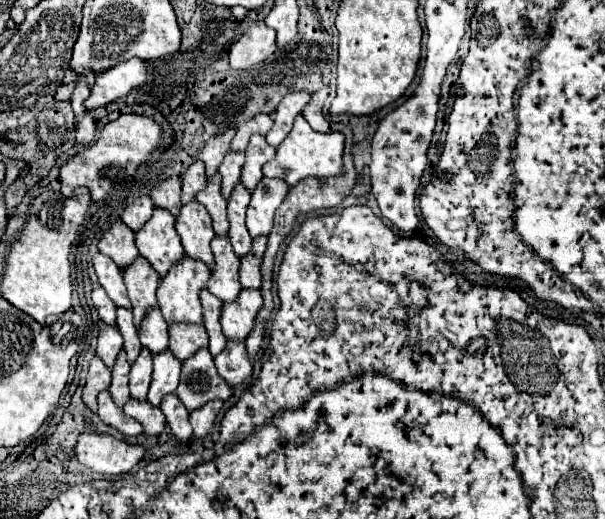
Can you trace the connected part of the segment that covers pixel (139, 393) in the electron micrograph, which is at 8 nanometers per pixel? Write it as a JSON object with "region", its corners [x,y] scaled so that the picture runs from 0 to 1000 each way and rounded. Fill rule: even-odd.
{"region":[[[235,671],[228,694],[218,701],[218,713],[215,713],[215,759],[218,759],[218,767],[241,771],[248,732],[251,732],[251,682],[248,682],[248,674]]]}

